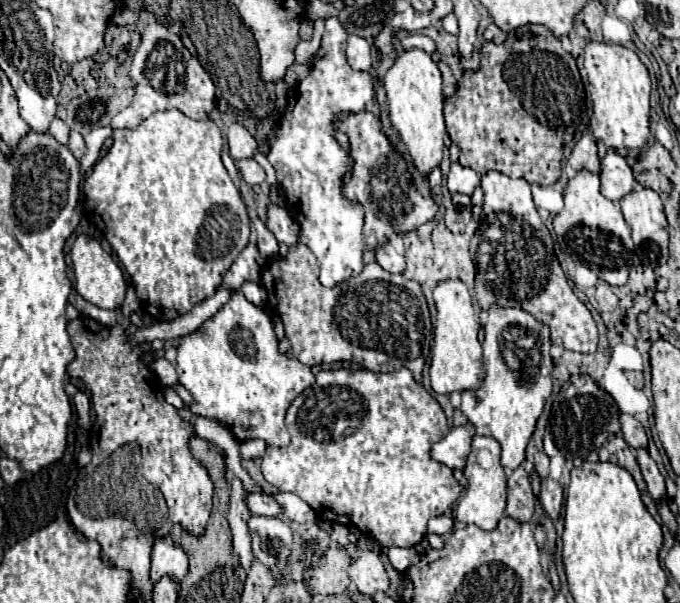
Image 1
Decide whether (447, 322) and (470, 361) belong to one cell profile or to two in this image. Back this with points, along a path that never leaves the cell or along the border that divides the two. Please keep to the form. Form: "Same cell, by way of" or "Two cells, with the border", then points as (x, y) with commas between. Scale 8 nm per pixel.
Same cell, by way of (468, 361)

